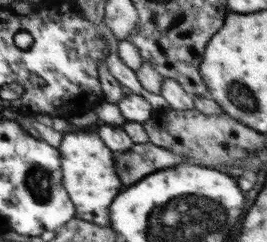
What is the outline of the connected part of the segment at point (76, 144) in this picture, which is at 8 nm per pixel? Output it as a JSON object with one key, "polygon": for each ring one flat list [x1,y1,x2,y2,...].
{"polygon":[[97,131,91,133,65,134,59,146,63,156,64,183,70,198,79,213,76,217,87,219,99,225,111,225,109,207,115,197,121,193,121,179,119,179,118,161,113,155,113,150,101,139]]}

